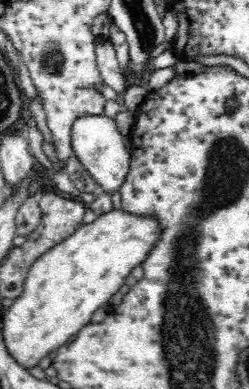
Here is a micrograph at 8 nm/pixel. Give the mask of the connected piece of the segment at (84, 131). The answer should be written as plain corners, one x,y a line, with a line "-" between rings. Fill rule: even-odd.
103,114
101,116
82,116
74,123
71,134
74,155
99,184
101,192
110,196
119,192
129,172
132,153
131,147
125,145
124,137
116,126
116,121

